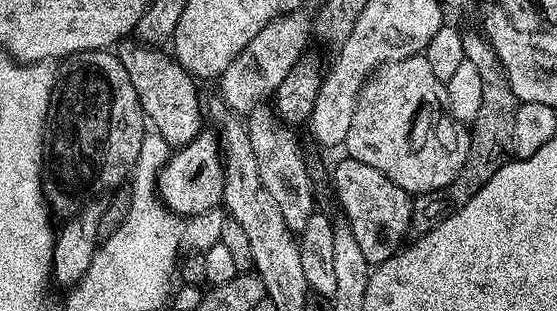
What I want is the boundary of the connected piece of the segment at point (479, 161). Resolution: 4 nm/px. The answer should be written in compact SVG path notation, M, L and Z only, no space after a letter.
M480 34L465 35L464 59L478 66L478 75L482 78L482 106L478 110L478 118L474 118L474 122L470 125L470 150L454 182L433 192L417 195L413 199L411 231L416 234L434 230L434 226L438 226L446 218L450 218L450 214L466 206L466 202L470 202L470 198L474 198L474 194L478 194L478 190L482 190L482 186L486 186L486 182L490 182L490 178L498 174L500 167L513 159L514 114L518 101L514 90L510 90L510 82L506 78L504 67L500 65L500 59L488 45L487 39Z

